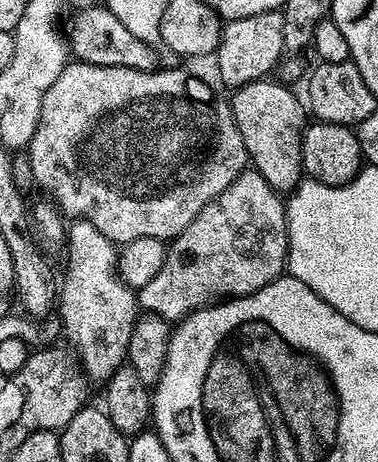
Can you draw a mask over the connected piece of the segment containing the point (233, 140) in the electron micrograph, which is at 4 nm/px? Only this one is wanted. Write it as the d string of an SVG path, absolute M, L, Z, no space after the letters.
M82 62L68 63L57 82L49 86L29 155L36 185L48 192L44 193L64 217L93 222L119 246L137 238L174 240L249 168L230 103L218 100L205 81L179 68L142 72Z

